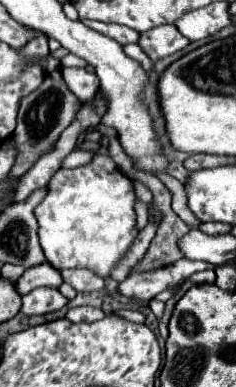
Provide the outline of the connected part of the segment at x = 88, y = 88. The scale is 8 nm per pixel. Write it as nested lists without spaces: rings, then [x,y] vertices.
[[[65,69],[65,81],[69,85],[69,89],[73,89],[73,93],[77,93],[77,97],[83,103],[93,103],[95,95],[99,93],[99,77],[93,73],[87,73],[85,69]]]

